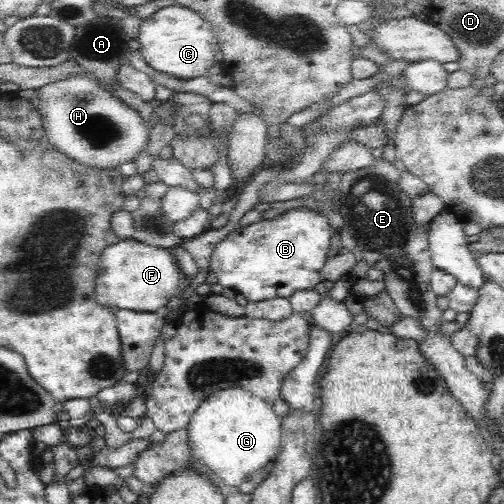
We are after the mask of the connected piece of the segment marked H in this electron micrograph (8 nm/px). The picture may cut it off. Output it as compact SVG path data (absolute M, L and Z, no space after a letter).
M78 73L55 80L37 90L40 116L43 116L44 132L57 150L80 164L99 169L115 169L134 161L149 141L149 126L138 114L119 98L116 98L92 77Z

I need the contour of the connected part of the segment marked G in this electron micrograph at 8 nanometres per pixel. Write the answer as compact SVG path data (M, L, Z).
M233 386L232 388L217 389L204 398L202 404L192 415L187 426L190 445L194 455L204 464L204 469L212 469L226 485L238 487L247 482L254 472L274 463L276 454L281 448L281 418L273 406L264 399L256 397L247 389Z

